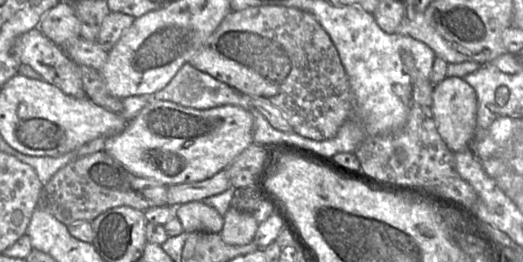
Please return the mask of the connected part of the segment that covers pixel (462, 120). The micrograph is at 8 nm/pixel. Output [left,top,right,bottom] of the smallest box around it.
[433,77,477,153]

